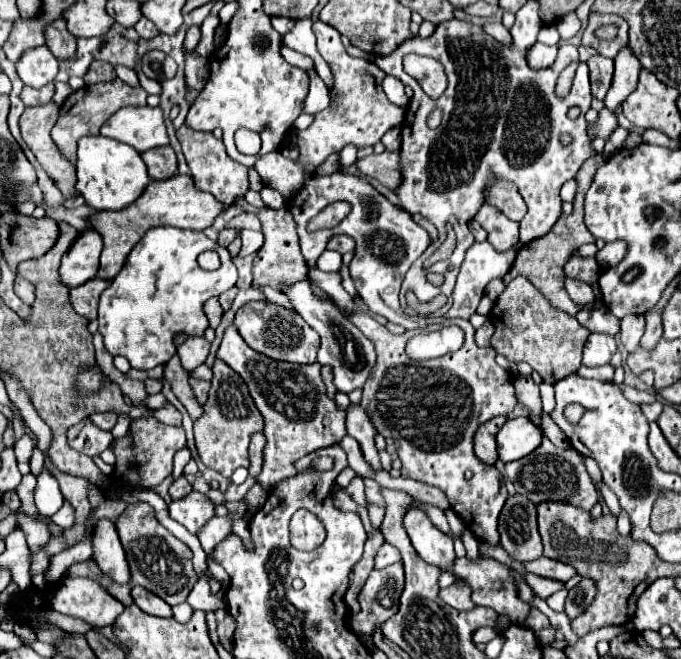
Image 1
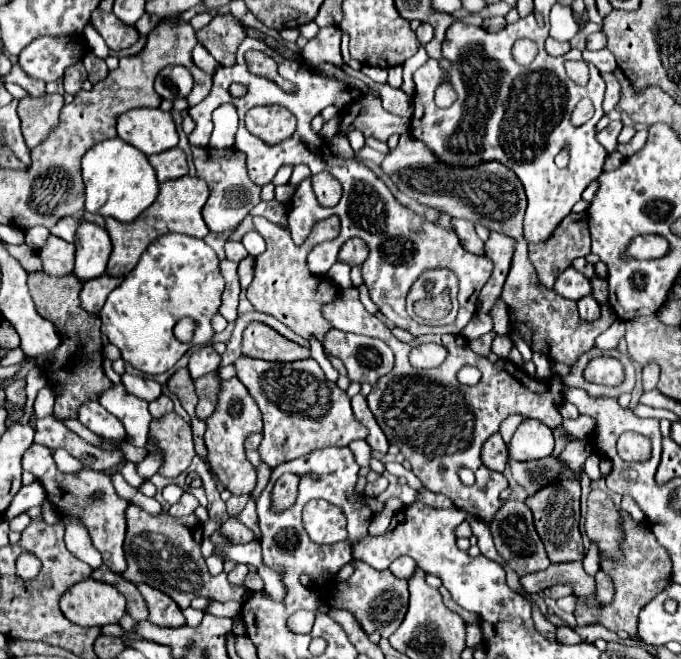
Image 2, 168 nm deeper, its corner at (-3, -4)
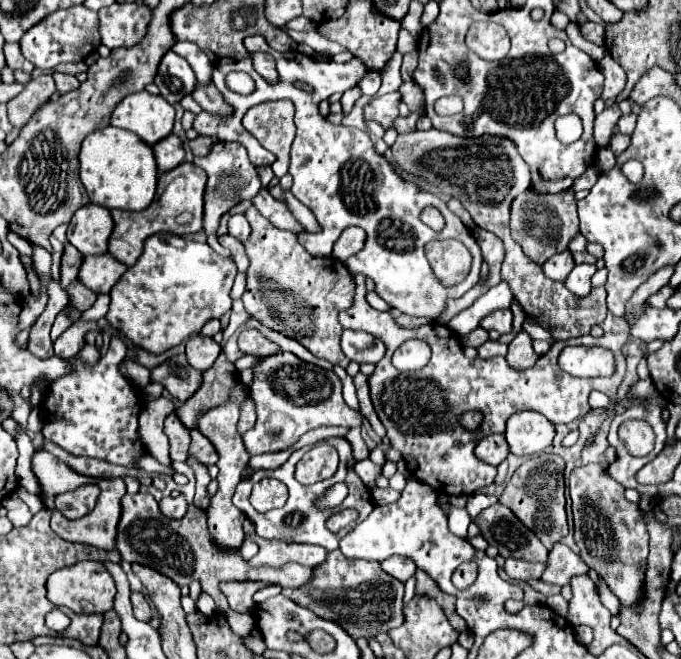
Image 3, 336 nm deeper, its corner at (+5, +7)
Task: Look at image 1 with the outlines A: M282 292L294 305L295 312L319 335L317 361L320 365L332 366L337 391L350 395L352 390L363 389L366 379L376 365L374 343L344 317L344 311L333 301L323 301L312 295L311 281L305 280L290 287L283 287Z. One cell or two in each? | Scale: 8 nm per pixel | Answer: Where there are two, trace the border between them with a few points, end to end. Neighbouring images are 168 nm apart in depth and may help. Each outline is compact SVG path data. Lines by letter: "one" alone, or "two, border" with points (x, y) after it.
A: one

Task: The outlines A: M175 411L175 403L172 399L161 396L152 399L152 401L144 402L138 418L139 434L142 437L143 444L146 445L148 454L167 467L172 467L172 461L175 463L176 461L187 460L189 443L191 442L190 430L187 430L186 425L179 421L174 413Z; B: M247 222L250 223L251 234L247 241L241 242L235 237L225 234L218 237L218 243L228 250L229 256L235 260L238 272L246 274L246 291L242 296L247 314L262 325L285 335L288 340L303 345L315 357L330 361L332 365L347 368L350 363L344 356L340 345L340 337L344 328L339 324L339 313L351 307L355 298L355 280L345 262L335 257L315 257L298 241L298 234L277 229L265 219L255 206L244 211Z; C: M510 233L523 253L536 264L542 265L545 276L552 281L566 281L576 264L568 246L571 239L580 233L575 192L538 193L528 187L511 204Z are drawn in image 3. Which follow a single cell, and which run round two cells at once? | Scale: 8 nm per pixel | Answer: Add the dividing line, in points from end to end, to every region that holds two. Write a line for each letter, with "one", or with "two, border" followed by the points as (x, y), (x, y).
A: two, border (173, 413), (170, 413), (164, 419), (163, 424), (171, 462)
B: two, border (243, 242), (242, 244), (249, 261), (246, 273)
C: two, border (567, 250), (555, 252), (543, 265)

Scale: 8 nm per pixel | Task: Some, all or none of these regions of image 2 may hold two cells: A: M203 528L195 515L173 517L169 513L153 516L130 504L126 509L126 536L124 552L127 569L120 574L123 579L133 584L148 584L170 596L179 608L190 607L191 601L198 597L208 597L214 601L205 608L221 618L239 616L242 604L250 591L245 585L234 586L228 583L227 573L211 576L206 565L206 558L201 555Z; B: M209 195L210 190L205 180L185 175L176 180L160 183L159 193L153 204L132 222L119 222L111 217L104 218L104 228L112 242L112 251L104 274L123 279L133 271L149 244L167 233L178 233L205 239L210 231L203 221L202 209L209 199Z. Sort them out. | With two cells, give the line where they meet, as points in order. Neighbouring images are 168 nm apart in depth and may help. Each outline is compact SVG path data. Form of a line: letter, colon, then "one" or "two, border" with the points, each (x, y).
A: two, border (214, 601), (235, 599), (242, 603)
B: one

